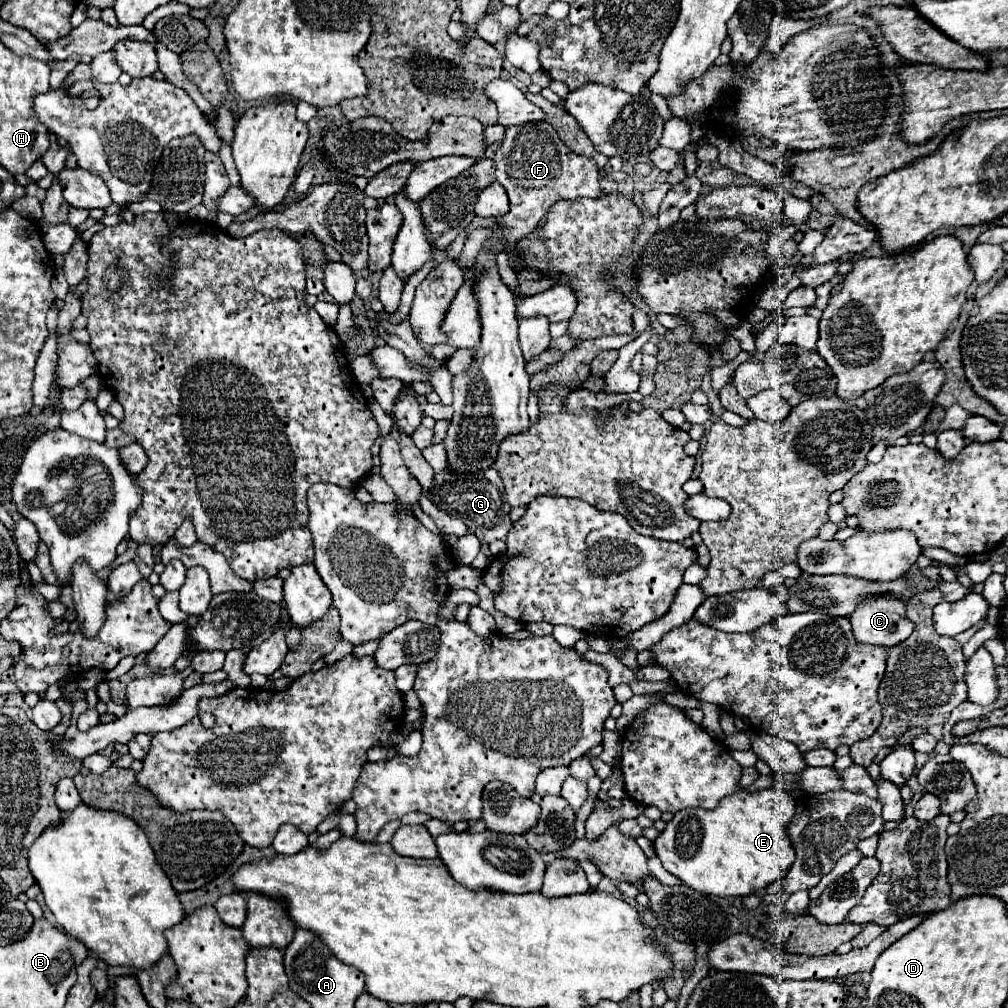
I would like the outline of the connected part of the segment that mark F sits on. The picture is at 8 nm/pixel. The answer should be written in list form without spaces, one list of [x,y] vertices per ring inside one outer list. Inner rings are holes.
[[[534,122],[524,126],[510,126],[506,130],[504,142],[498,146],[494,154],[496,162],[496,180],[504,186],[510,198],[510,212],[498,218],[498,224],[504,228],[506,250],[512,256],[514,244],[524,238],[530,230],[538,226],[548,208],[564,198],[600,198],[604,190],[600,190],[600,170],[590,158],[576,156],[558,136],[556,130],[548,122]]]

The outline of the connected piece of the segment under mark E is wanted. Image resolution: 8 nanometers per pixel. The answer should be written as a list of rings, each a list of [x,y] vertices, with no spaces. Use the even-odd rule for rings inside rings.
[[[740,788],[732,796],[726,796],[714,810],[678,810],[654,840],[656,856],[670,874],[704,894],[746,897],[764,894],[765,889],[776,882],[780,882],[784,890],[782,878],[794,862],[787,832],[794,812],[796,800],[778,788],[758,792]]]

